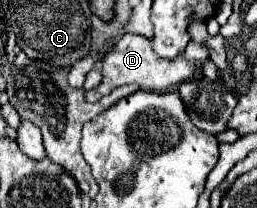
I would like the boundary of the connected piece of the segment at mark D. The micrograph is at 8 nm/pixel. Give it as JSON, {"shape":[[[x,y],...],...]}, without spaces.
{"shape":[[[125,33],[115,45],[113,49],[103,57],[101,61],[101,75],[103,81],[99,83],[99,87],[91,89],[85,93],[85,101],[95,103],[99,101],[103,95],[111,93],[115,87],[121,87],[125,83],[139,83],[143,89],[147,91],[171,91],[175,85],[181,85],[183,81],[193,79],[197,67],[191,61],[185,61],[185,55],[181,53],[179,57],[175,57],[173,61],[169,59],[161,59],[157,53],[153,53],[151,49],[151,39],[145,39],[141,35],[133,35],[133,33]]]}

